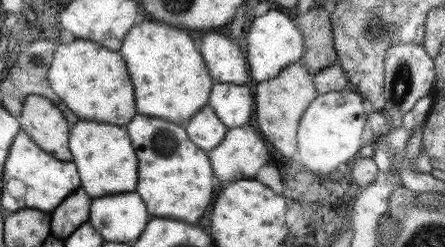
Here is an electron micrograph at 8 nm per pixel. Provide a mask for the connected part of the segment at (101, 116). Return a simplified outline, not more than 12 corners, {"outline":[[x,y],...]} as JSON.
{"outline":[[76,38],[49,80],[79,120],[136,116],[118,50]]}

